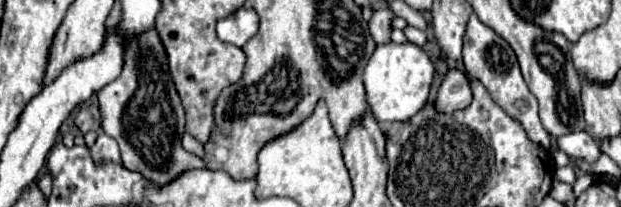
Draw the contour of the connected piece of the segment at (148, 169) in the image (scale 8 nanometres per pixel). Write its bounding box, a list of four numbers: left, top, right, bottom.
[97,29,203,187]

